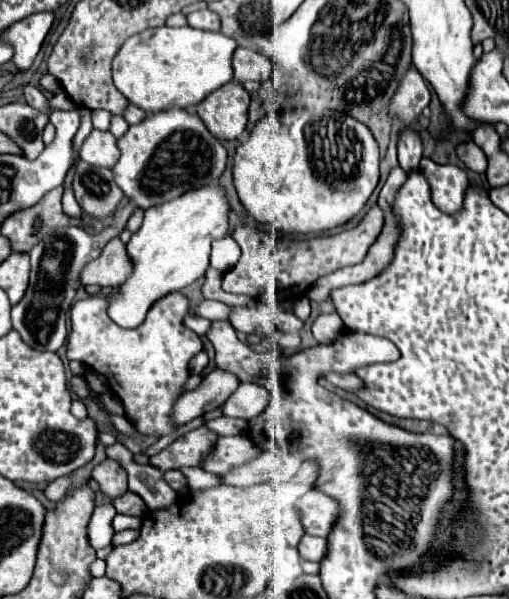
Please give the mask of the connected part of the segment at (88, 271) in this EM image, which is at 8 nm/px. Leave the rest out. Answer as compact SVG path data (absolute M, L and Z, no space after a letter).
M114 238L112 242L108 242L108 246L104 248L102 256L94 262L88 262L82 268L80 274L80 286L118 286L118 282L124 282L128 278L128 274L132 272L132 262L128 258L126 252L126 244L120 238Z

